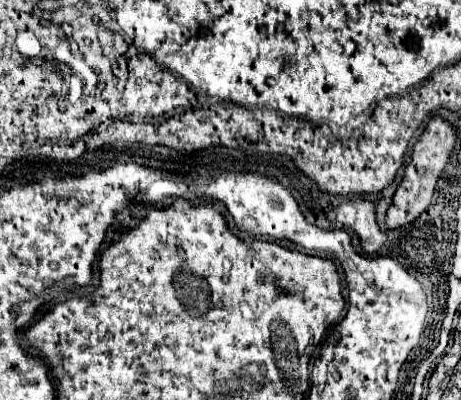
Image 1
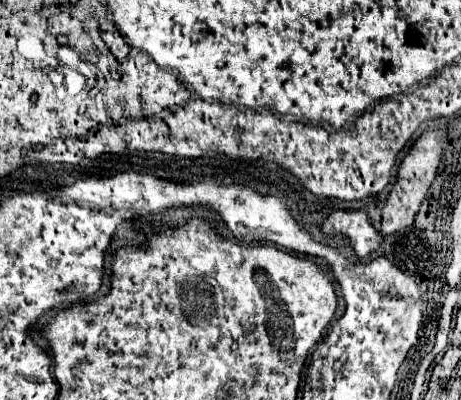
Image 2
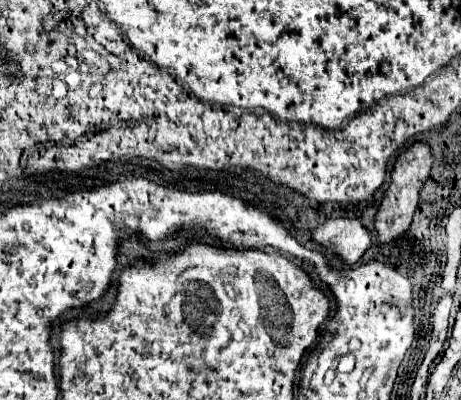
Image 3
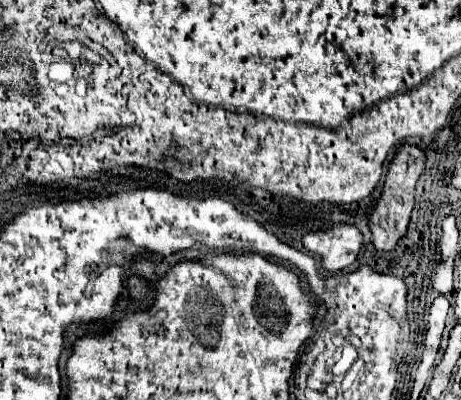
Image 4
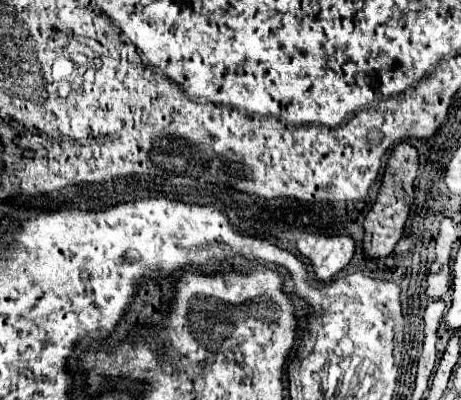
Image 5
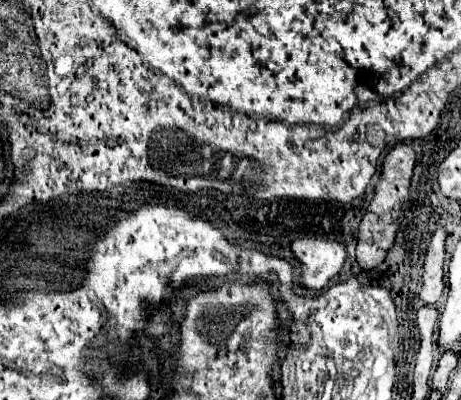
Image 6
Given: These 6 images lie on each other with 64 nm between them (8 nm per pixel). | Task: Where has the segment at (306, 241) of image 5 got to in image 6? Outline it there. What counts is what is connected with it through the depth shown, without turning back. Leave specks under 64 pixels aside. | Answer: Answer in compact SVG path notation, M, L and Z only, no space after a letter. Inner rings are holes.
M300 238L290 244L296 262L300 264L300 284L308 290L322 290L344 266L344 244L328 240Z

